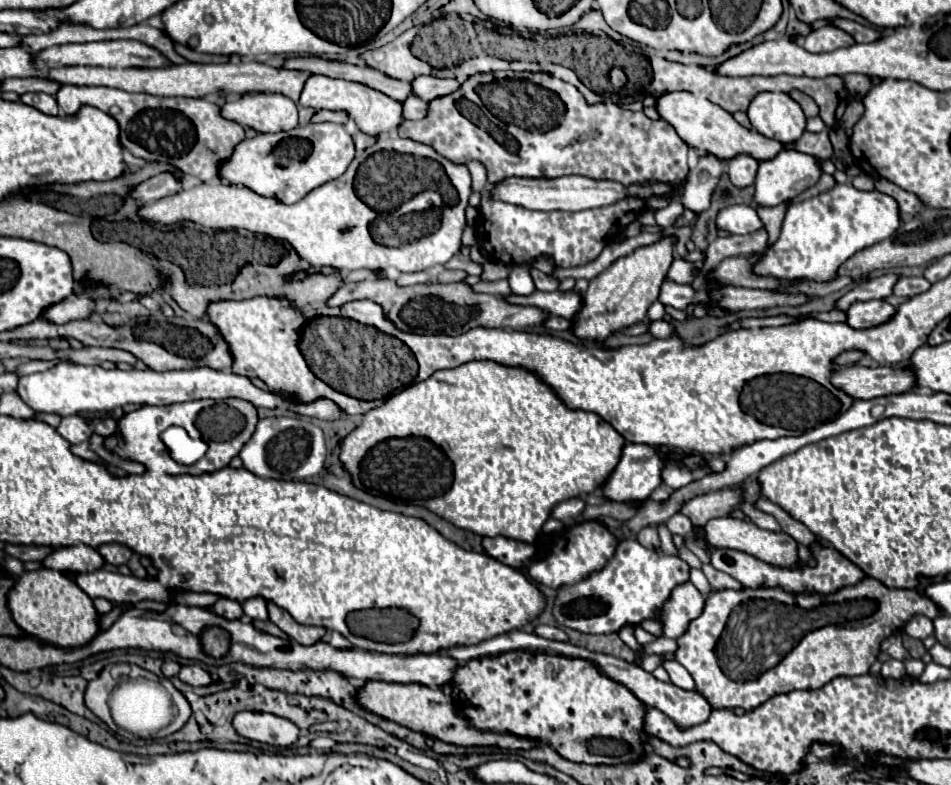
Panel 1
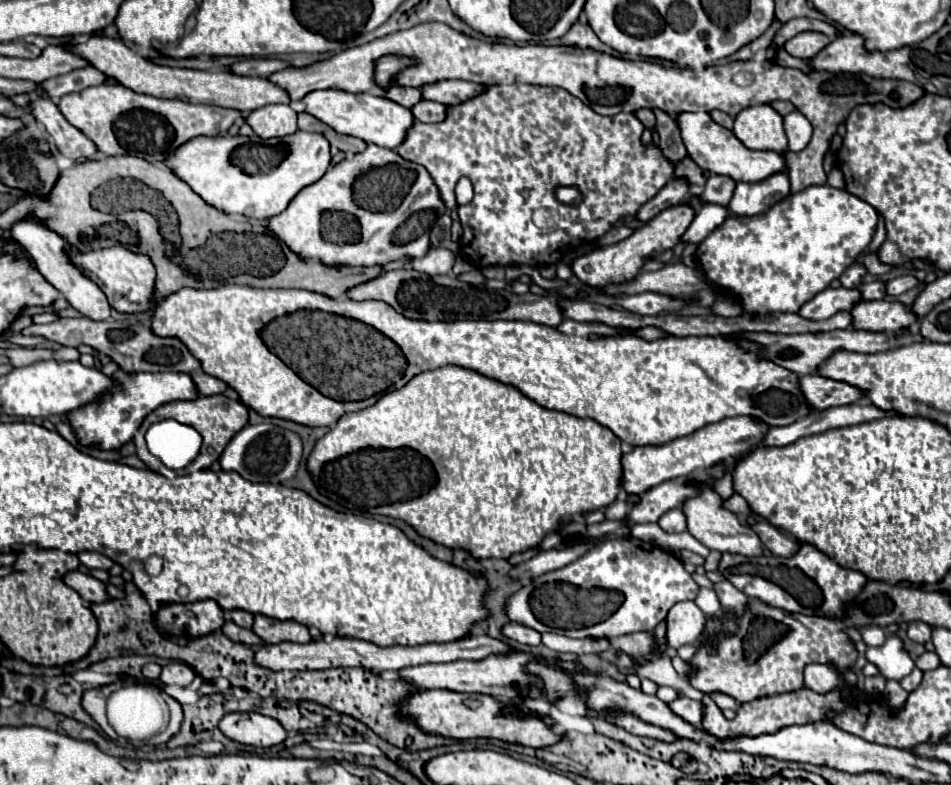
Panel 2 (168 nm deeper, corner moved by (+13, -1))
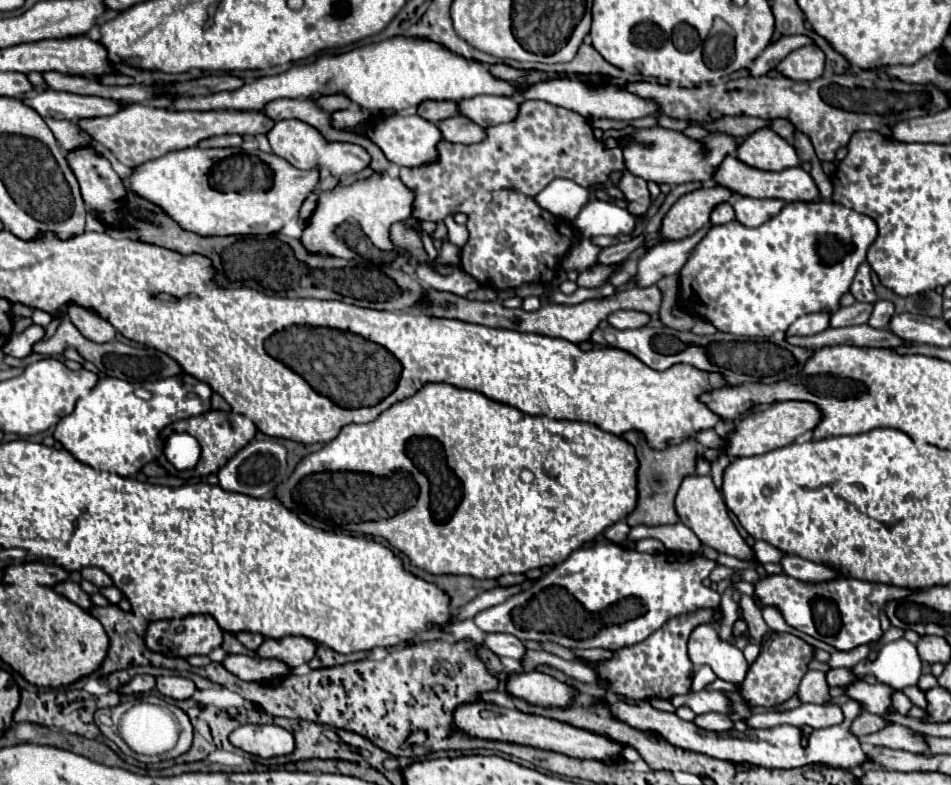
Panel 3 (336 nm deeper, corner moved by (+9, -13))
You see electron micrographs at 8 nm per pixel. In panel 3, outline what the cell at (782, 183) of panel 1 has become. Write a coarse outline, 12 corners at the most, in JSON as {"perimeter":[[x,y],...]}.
{"perimeter":[[737,195],[733,209],[745,227],[759,227],[785,207],[781,199]]}

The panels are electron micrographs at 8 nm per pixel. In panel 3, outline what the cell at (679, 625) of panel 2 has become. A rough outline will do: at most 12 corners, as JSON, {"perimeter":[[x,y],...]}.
{"perimeter":[[697,625],[687,653],[695,667],[709,665],[719,679],[741,683],[749,667],[715,627]]}

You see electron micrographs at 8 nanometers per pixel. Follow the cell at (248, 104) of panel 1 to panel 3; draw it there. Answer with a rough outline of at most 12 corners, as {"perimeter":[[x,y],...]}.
{"perimeter":[[299,119],[267,133],[275,155],[297,169],[335,177],[369,165],[359,145],[327,143]]}

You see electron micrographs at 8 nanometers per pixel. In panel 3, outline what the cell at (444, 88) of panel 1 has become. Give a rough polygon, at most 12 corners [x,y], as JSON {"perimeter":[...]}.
{"perimeter":[[477,95],[457,109],[481,127],[515,119],[511,97]]}

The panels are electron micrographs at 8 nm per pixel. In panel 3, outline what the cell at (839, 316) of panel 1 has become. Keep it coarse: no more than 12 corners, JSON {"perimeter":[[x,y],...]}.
{"perimeter":[[871,325],[825,329],[811,337],[785,337],[793,345],[897,347],[897,335]]}

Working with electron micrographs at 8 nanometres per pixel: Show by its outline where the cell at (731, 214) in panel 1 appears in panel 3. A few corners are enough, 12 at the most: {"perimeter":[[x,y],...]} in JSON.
{"perimeter":[[711,225],[659,243],[639,259],[637,285],[679,273]]}

